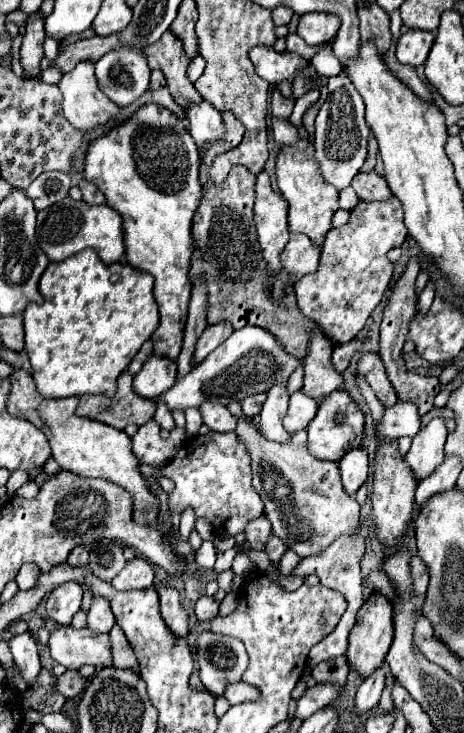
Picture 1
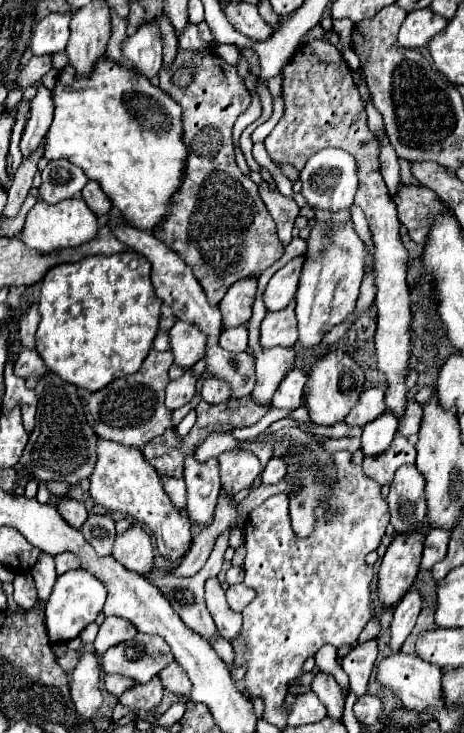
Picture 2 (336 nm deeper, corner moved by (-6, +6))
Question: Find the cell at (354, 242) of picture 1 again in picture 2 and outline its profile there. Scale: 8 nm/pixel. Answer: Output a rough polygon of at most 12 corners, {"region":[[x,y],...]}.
{"region":[[292,301],[278,314],[266,314],[260,346],[294,346],[298,339]]}

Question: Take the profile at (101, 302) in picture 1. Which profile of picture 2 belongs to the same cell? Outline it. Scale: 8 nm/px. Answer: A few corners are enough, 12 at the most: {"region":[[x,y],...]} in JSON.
{"region":[[138,252],[50,268],[38,354],[90,392],[134,374],[162,302]]}

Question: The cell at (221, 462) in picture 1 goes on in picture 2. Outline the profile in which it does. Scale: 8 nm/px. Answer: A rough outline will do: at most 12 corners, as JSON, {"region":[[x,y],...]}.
{"region":[[234,448],[218,456],[228,494],[252,486],[260,462],[250,450]]}

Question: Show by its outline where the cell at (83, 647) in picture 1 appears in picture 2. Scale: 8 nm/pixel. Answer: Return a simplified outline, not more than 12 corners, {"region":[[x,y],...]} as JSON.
{"region":[[138,632],[100,660],[146,684],[174,660],[160,636]]}

